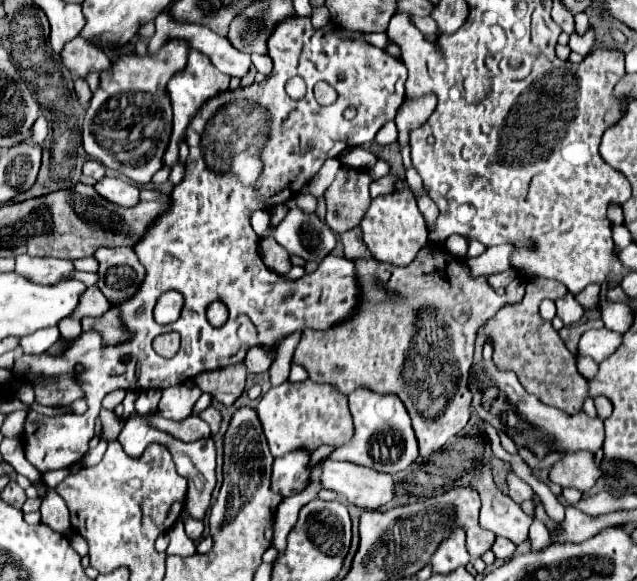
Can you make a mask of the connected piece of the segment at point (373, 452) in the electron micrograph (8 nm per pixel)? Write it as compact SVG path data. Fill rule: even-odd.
M359 388L357 392L349 394L349 410L355 424L353 444L335 448L329 454L331 460L347 460L347 462L367 466L377 472L387 472L387 474L403 472L417 460L419 456L417 438L411 428L409 414L397 396L393 394L383 396L383 394Z

